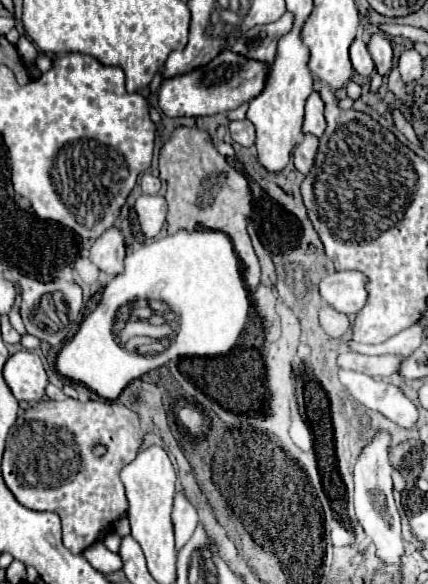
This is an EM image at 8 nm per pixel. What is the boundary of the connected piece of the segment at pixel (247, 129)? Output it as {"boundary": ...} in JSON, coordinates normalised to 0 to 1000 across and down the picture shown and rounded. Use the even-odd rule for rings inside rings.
{"boundary":[[[568,204],[568,207],[540,207],[535,214],[540,221],[540,235],[544,241],[554,241],[568,252],[586,252],[596,245],[596,217],[586,207]]]}

